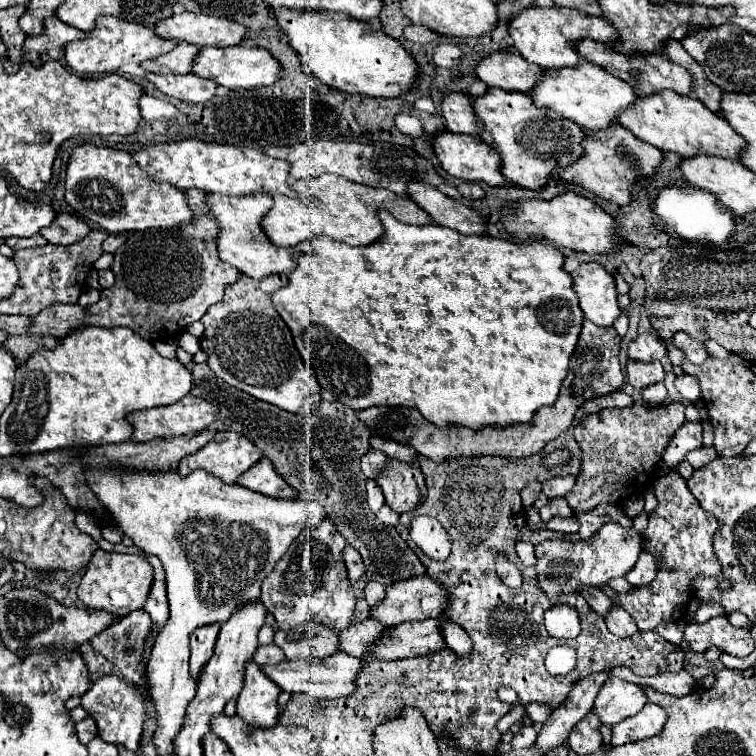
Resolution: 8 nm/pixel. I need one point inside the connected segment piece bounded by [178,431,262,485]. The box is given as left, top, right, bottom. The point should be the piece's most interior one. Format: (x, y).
(230, 454)

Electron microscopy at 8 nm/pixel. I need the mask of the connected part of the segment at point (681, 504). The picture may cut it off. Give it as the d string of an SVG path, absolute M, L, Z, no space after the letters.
M672 471L670 475L656 479L654 493L658 507L648 513L648 527L642 531L642 549L656 557L660 569L648 585L618 593L620 605L634 617L640 631L656 629L662 621L684 619L692 599L692 581L700 575L718 577L722 573L722 567L712 549L712 537L718 529L718 521L708 511L700 509L696 499L692 499L686 481L676 471Z

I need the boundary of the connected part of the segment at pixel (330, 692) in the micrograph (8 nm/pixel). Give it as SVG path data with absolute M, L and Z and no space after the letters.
M338 651L336 655L330 655L328 659L322 659L322 663L314 661L282 661L278 665L262 667L264 673L282 689L288 693L306 693L316 699L338 699L352 695L358 689L358 675L362 671L364 663L360 657L352 657L344 651Z

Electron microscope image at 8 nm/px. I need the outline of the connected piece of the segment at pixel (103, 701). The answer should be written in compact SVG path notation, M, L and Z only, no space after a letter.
M104 675L82 695L82 707L96 721L100 739L112 745L122 745L132 753L138 751L142 721L144 721L144 703L146 703L142 691L144 687L140 685L126 685L124 679L118 679L114 675Z

